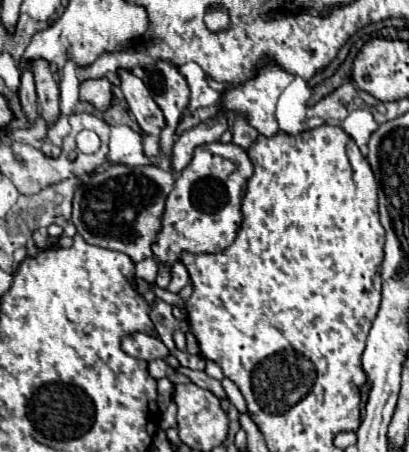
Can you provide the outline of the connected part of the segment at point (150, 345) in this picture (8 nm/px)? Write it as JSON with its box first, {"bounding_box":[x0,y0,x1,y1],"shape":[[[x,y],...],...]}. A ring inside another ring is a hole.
{"bounding_box":[123,333,169,359],"shape":[[[137,333],[129,339],[123,341],[123,349],[139,359],[167,359],[169,357],[169,349],[163,345],[163,341],[159,337],[153,335],[143,335]]]}

